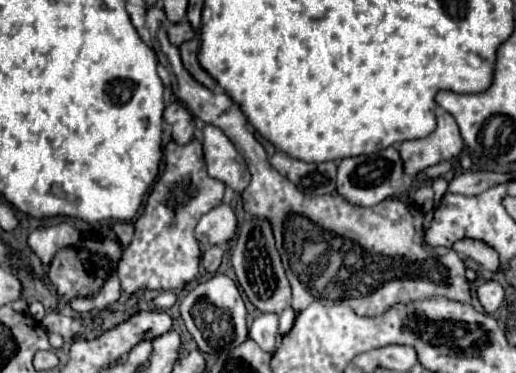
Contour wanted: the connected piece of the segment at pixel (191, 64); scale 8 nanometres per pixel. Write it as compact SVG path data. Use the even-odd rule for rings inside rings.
M191 39L191 41L187 41L187 43L183 43L181 47L181 59L183 59L183 65L185 65L185 69L201 83L201 85L205 85L207 89L215 89L215 79L199 65L199 61L197 61L197 51L199 51L199 41L197 39Z

